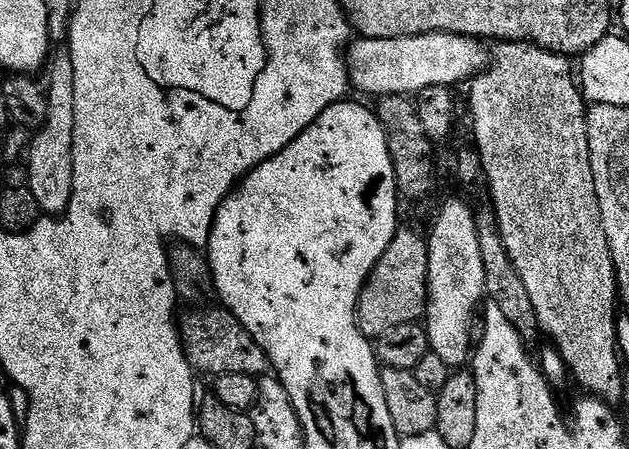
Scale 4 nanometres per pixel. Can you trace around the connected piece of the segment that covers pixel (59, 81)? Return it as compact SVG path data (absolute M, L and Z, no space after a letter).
M57 43L49 61L46 103L48 112L26 149L26 185L40 205L43 215L60 216L67 210L72 196L72 141L75 132L75 73L69 43Z

